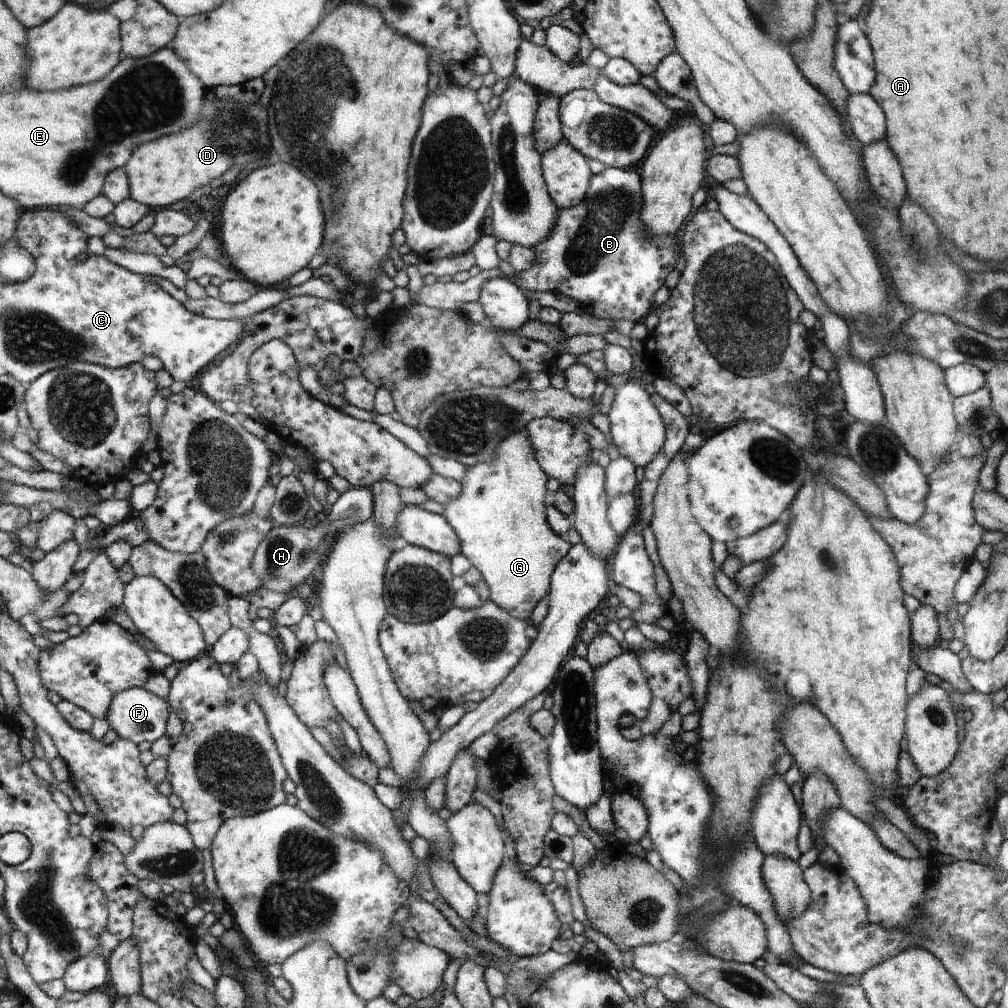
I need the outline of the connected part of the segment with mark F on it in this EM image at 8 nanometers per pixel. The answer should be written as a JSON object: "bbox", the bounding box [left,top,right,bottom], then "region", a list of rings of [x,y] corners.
{"bbox":[107,687,172,745],"region":[[[136,687],[118,694],[114,699],[113,709],[110,710],[107,721],[119,737],[131,740],[137,745],[146,740],[154,744],[160,738],[167,736],[170,712],[172,712],[172,707],[168,699],[161,698],[144,687]]]}

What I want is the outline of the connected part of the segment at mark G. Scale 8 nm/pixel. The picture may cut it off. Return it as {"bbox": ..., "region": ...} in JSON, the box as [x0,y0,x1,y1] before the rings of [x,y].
{"bbox":[442,429,571,618],"region":[[[525,429],[510,432],[504,440],[500,440],[492,462],[476,462],[474,466],[466,468],[466,476],[464,480],[460,480],[460,496],[442,506],[444,517],[461,540],[461,554],[464,554],[472,563],[472,567],[476,567],[484,577],[490,590],[489,600],[514,618],[530,618],[536,603],[552,588],[554,569],[568,556],[568,550],[571,549],[570,544],[560,540],[560,536],[556,536],[556,532],[548,526],[549,522],[546,522],[548,509],[544,506],[544,492],[548,480],[540,465],[528,432]]]}

